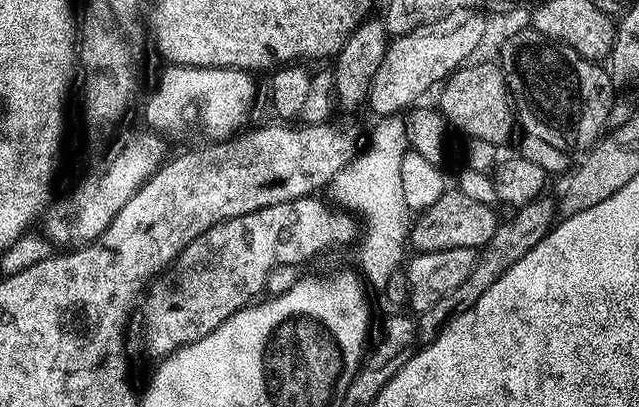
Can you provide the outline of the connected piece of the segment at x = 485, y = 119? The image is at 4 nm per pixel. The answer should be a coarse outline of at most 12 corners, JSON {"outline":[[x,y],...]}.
{"outline":[[459,66],[437,106],[466,139],[503,145],[516,116],[501,66]]}

